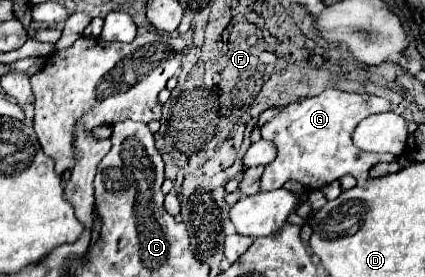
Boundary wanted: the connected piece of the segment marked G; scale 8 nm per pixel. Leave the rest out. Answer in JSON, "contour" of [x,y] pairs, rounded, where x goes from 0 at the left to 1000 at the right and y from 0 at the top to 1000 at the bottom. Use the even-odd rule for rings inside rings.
{"contour":[[[769,321],[732,357],[708,357],[661,394],[661,408],[614,458],[614,495],[652,523],[652,567],[624,603],[614,639],[614,682],[642,690],[666,675],[671,653],[704,653],[722,682],[755,682],[807,632],[831,632],[840,661],[864,653],[864,625],[887,588],[925,588],[934,567],[920,552],[864,552],[831,523],[831,466],[845,437],[878,408],[915,401],[920,372],[901,350],[812,336]]]}

